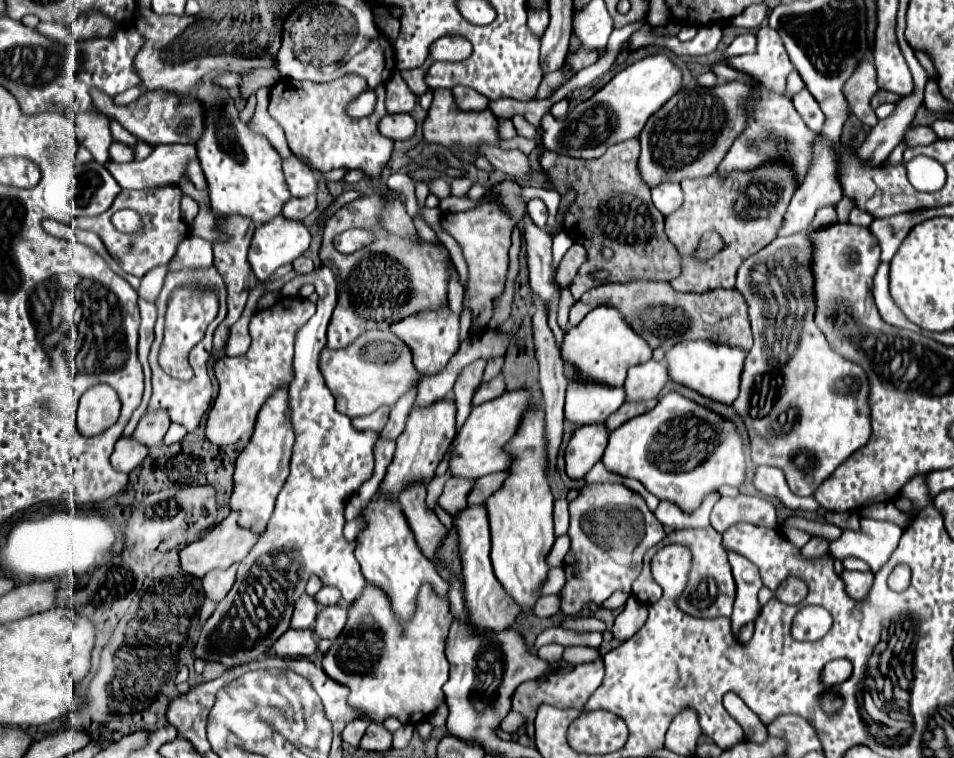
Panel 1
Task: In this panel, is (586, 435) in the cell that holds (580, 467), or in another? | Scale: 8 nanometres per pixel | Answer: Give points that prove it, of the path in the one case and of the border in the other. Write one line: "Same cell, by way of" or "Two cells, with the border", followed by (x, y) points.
Same cell, by way of (579, 451)

